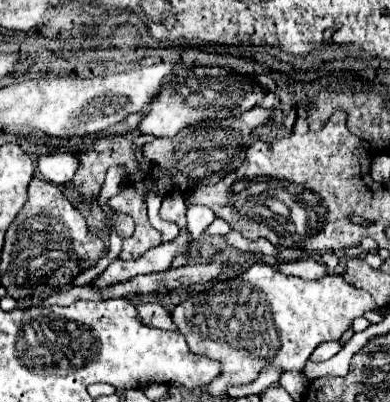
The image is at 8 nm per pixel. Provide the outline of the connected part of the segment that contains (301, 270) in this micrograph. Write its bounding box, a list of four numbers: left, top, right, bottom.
[278,258,328,280]

